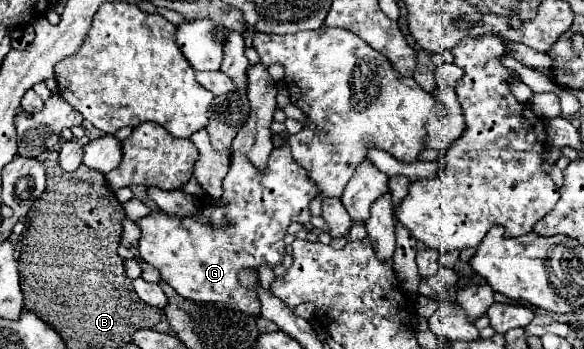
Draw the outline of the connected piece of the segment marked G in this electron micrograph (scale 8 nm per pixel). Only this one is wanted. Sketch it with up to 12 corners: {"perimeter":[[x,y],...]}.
{"perimeter":[[288,134],[224,194],[136,220],[140,256],[184,298],[260,316],[244,268],[278,266],[320,196]]}

